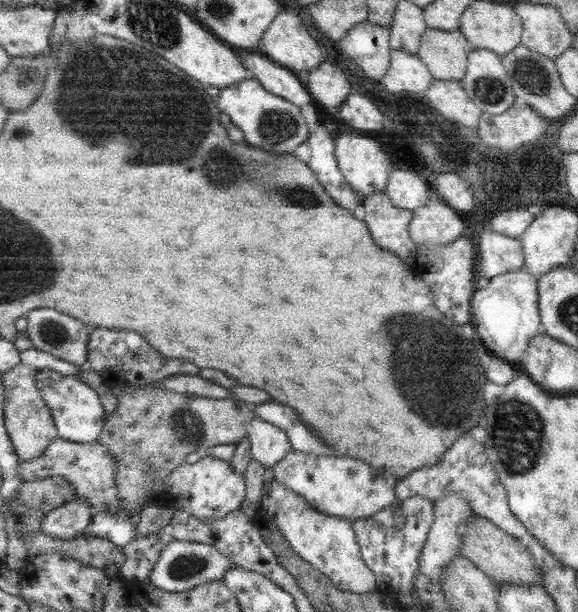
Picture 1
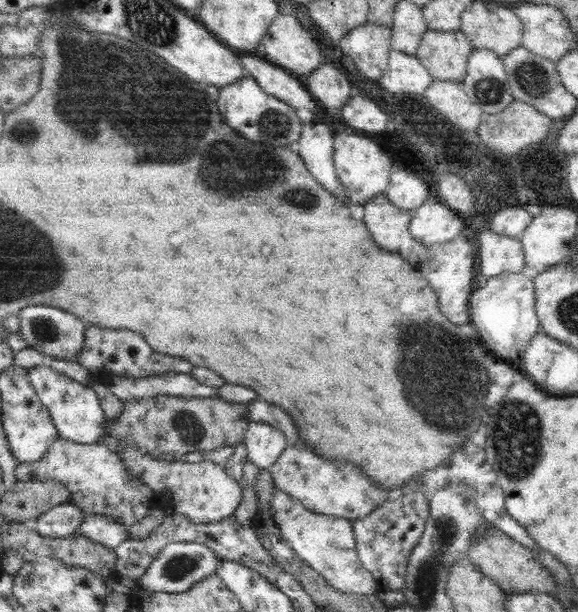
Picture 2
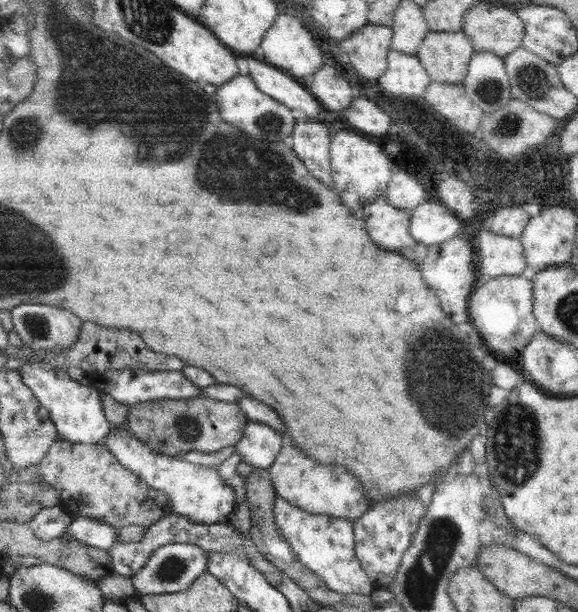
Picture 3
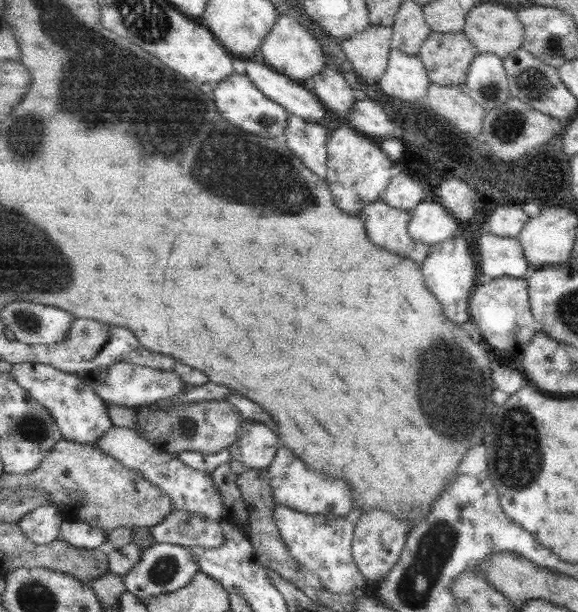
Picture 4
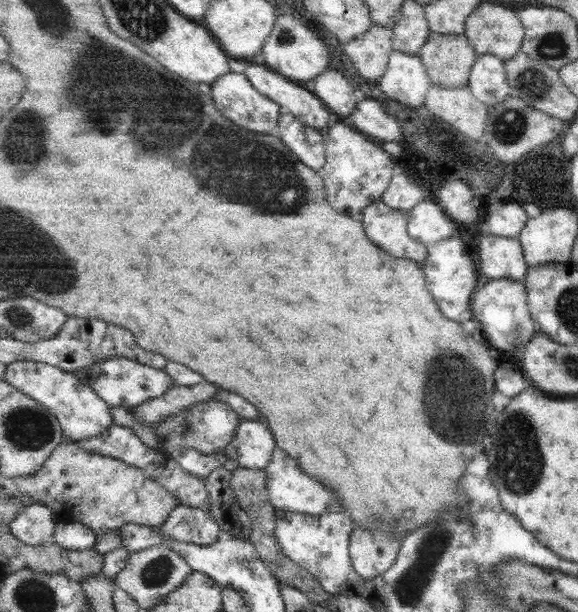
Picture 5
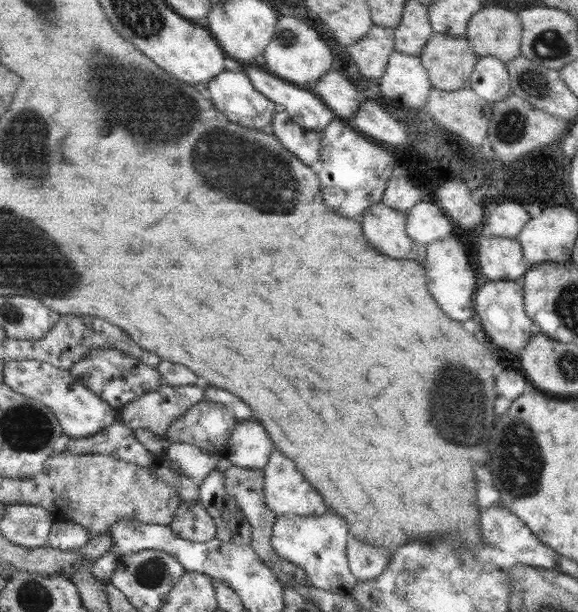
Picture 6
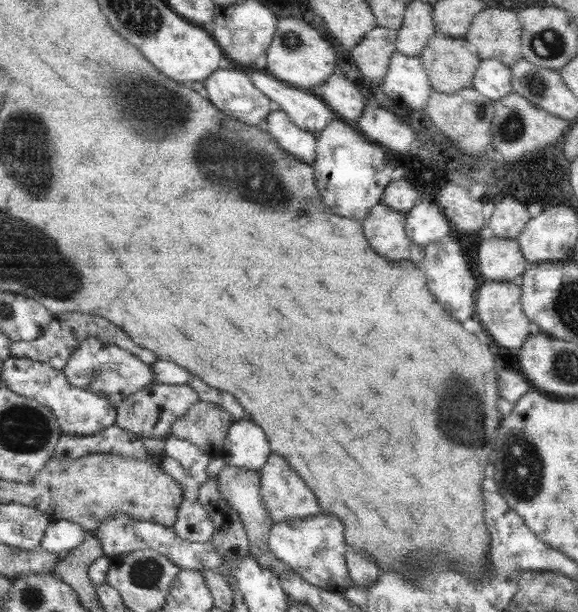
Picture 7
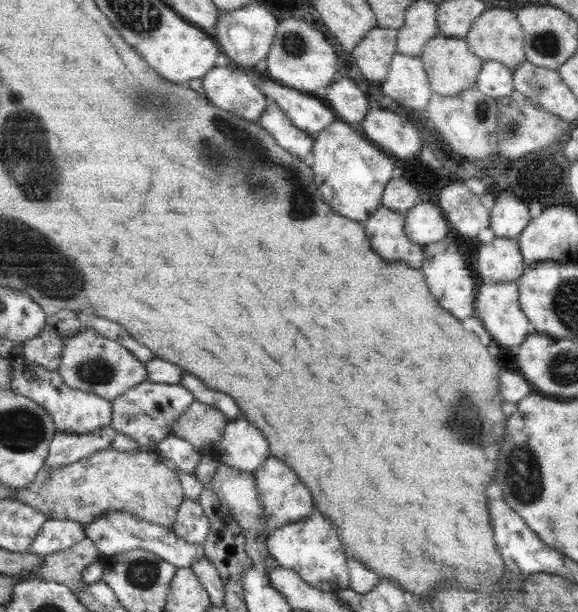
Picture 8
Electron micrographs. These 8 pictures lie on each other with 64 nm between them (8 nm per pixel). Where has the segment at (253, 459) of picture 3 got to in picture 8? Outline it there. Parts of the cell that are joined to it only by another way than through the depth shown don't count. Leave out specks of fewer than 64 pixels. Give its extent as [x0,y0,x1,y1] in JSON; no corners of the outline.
[219,420,269,472]

